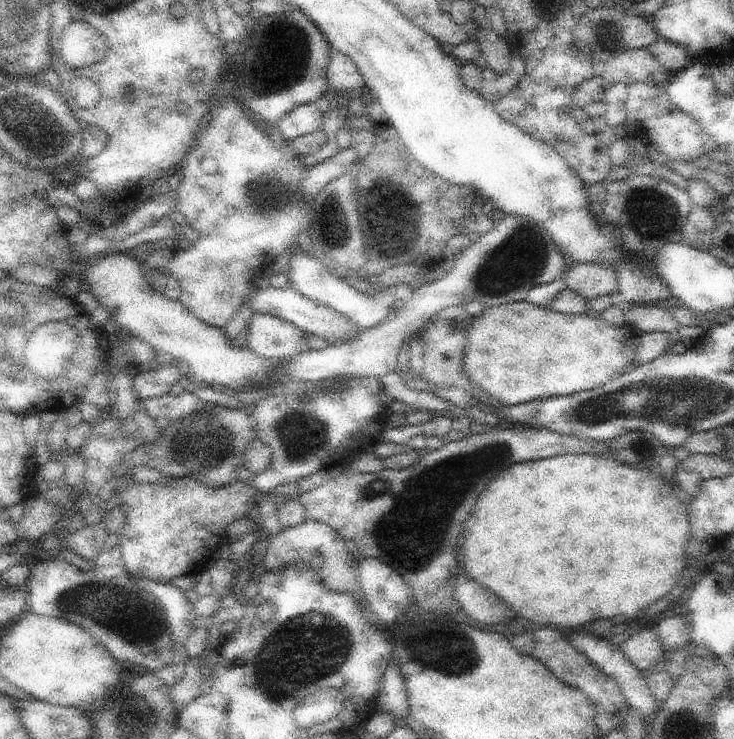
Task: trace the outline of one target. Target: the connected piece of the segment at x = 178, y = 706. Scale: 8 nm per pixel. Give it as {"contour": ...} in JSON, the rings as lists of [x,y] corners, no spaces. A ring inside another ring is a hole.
{"contour":[[[197,660],[195,662],[187,662],[185,664],[185,674],[183,678],[173,686],[171,690],[171,698],[173,698],[173,704],[175,704],[175,712],[177,712],[177,718],[179,714],[185,710],[185,706],[193,700],[197,700],[203,692],[201,692],[201,684],[205,682],[205,678],[199,674],[199,664]]]}

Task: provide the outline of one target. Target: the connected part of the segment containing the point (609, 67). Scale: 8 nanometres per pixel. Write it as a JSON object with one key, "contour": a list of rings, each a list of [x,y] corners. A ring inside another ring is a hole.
{"contour":[[[647,48],[637,50],[623,50],[621,54],[613,56],[603,66],[603,88],[605,92],[615,84],[651,84],[651,86],[665,86],[671,76],[661,68],[661,64],[653,58]]]}

